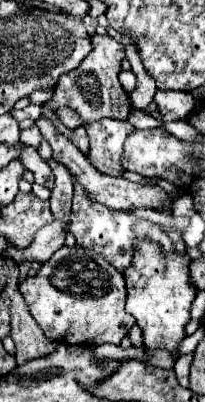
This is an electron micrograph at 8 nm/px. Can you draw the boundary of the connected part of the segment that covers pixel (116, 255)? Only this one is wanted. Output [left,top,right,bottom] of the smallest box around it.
[69,182,173,272]

